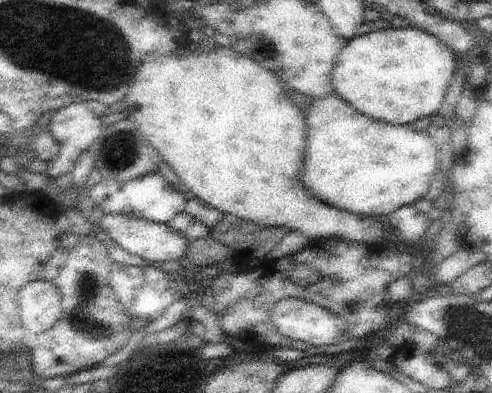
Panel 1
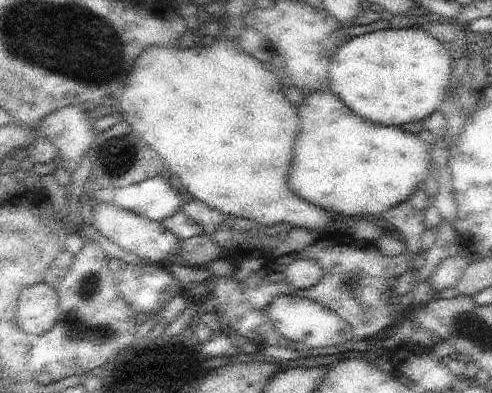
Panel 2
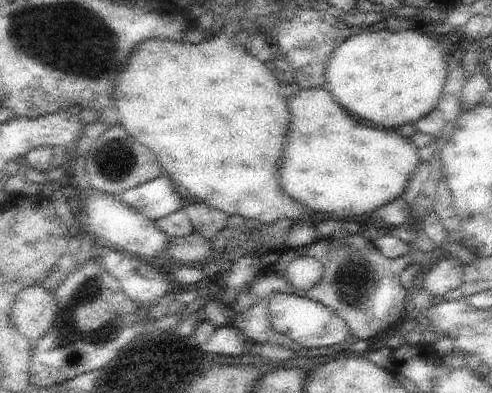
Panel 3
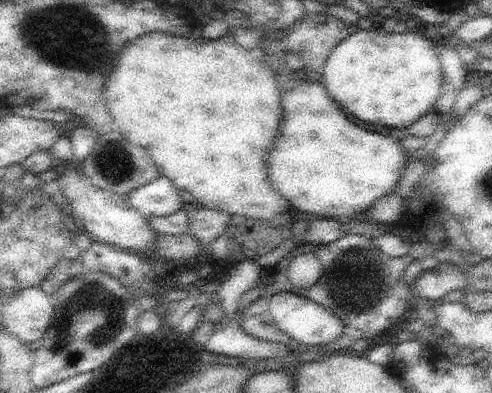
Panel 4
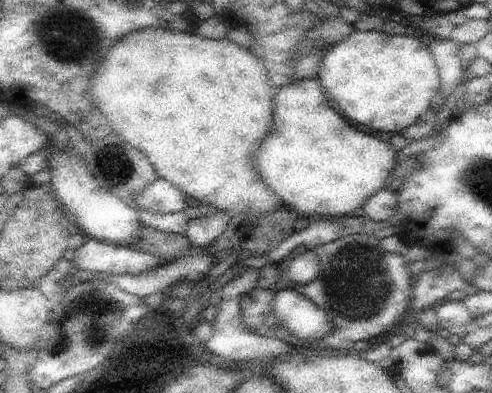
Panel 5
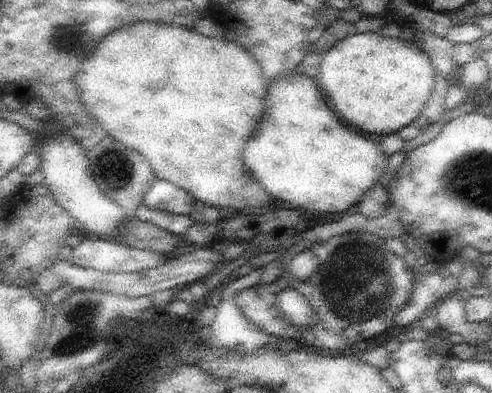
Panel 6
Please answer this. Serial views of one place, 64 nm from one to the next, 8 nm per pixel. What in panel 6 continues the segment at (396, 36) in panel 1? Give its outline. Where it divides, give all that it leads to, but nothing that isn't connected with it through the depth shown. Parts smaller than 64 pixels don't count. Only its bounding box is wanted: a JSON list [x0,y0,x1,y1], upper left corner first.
[317,32,437,138]

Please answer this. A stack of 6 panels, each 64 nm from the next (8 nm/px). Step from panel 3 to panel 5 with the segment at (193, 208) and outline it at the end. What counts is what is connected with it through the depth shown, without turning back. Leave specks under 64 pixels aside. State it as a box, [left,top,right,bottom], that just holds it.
[185,212,231,248]

